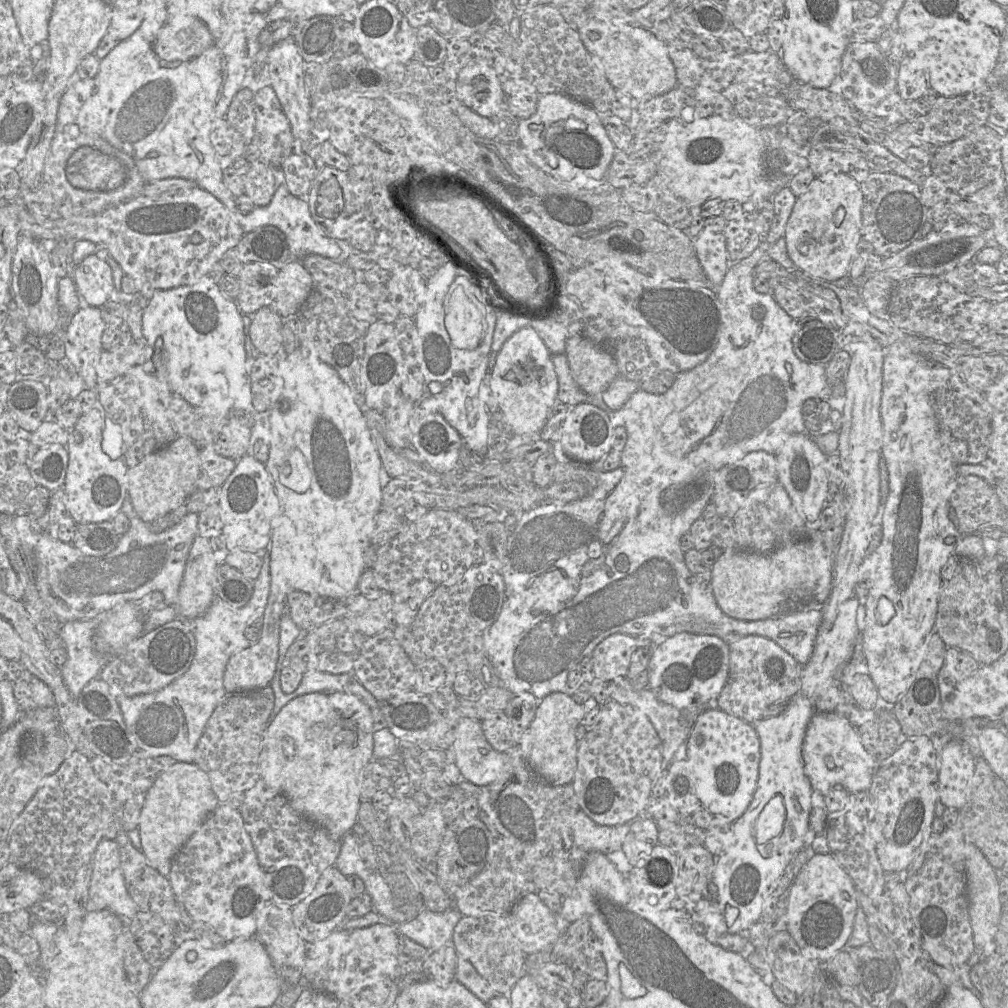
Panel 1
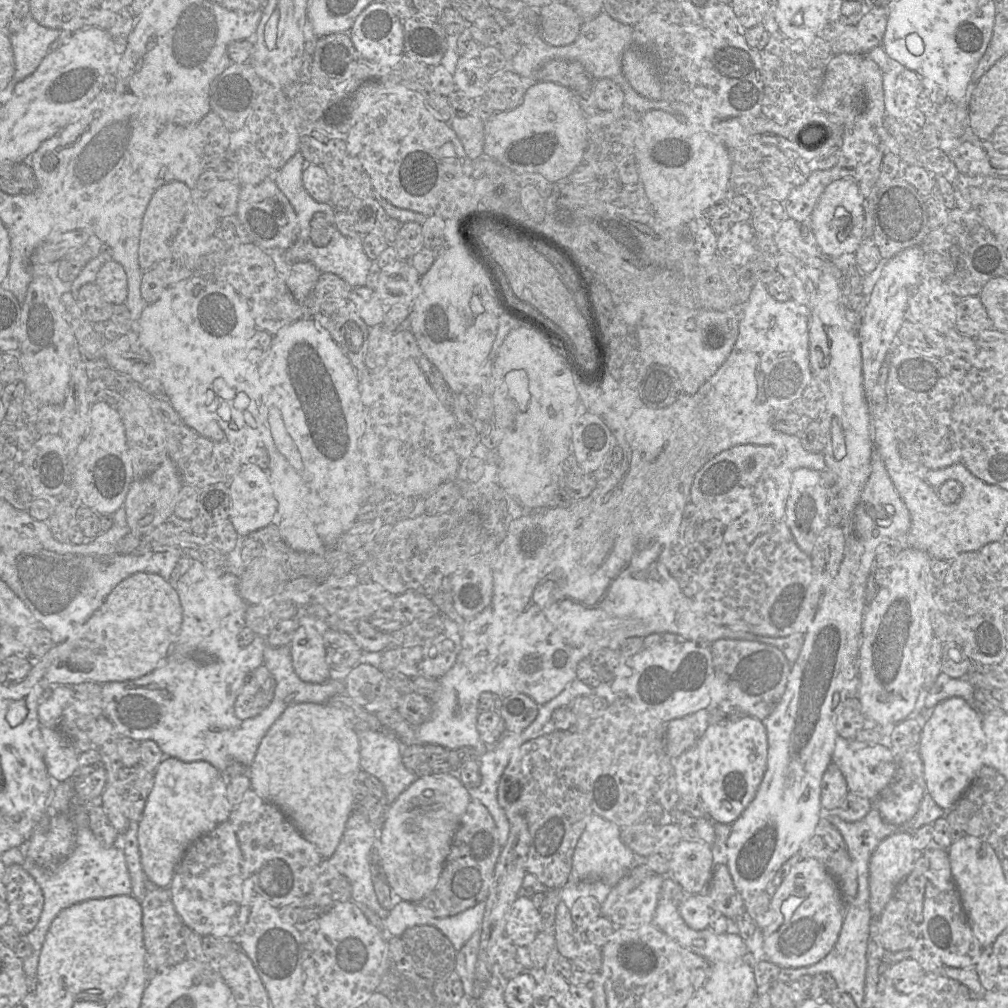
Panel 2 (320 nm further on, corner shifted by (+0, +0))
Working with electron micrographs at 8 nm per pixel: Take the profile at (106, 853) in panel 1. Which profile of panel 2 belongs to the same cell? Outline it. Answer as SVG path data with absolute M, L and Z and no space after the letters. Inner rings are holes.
M72 780L56 783L48 793L48 806L43 818L32 831L29 849L24 854L23 868L37 881L44 895L44 905L41 916L35 928L27 935L27 941L32 947L31 954L24 959L23 968L27 978L34 982L40 959L41 950L50 926L58 914L82 901L93 898L106 898L132 895L132 884L128 872L125 855L118 845L106 847L89 828L88 805L90 803L74 803ZM58 814L69 814L75 829L73 848L70 854L55 867L41 867L37 856L46 841L46 831L50 818Z

